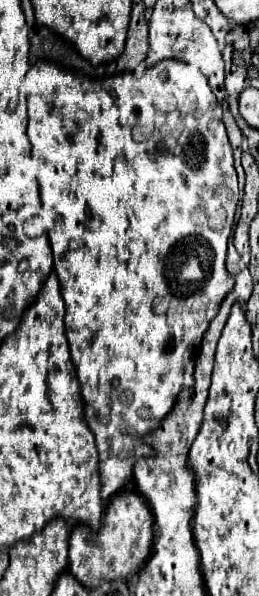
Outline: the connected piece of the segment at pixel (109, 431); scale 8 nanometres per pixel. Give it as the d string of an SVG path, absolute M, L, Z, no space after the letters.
M164 59L154 67L148 67L140 77L134 73L112 75L106 79L88 79L76 73L64 71L48 61L38 61L26 73L26 107L28 107L28 137L32 143L32 167L40 181L40 221L48 227L48 243L52 247L52 271L60 281L62 299L66 305L66 337L70 343L72 363L80 381L80 395L84 401L84 417L94 433L98 447L98 473L102 481L102 499L108 501L132 479L134 459L154 455L156 451L144 443L144 435L152 433L176 405L176 399L184 387L194 383L194 363L200 353L200 343L208 329L208 323L220 309L222 299L232 291L234 279L226 271L226 245L232 231L236 205L240 201L240 189L234 169L232 147L222 123L222 109L212 95L208 81L198 67Z

